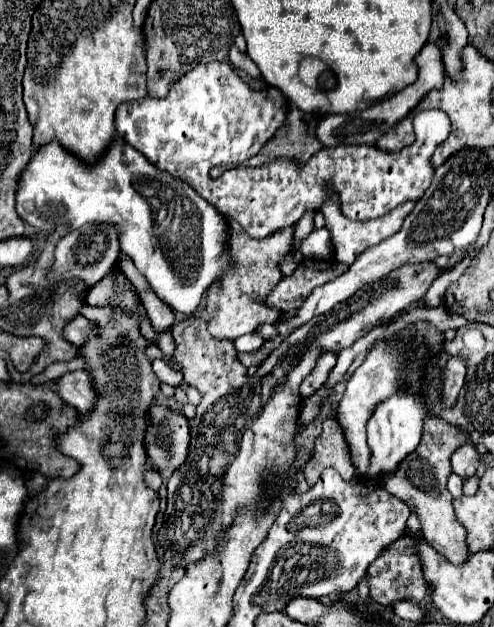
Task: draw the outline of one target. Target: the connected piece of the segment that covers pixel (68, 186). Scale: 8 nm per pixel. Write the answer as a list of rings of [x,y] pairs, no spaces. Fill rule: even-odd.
[[[120,137],[114,141],[108,155],[96,163],[96,167],[84,167],[84,163],[76,163],[76,157],[68,155],[60,143],[48,143],[48,147],[40,147],[20,177],[16,191],[16,211],[22,221],[44,231],[50,231],[60,223],[70,223],[72,229],[78,229],[86,223],[106,223],[116,227],[122,251],[130,255],[138,271],[146,275],[154,293],[166,305],[184,315],[194,313],[204,291],[214,281],[218,281],[224,271],[234,267],[228,245],[228,223],[216,211],[216,207],[204,201],[190,185],[184,185],[184,181],[160,173],[144,155],[140,155]]]

